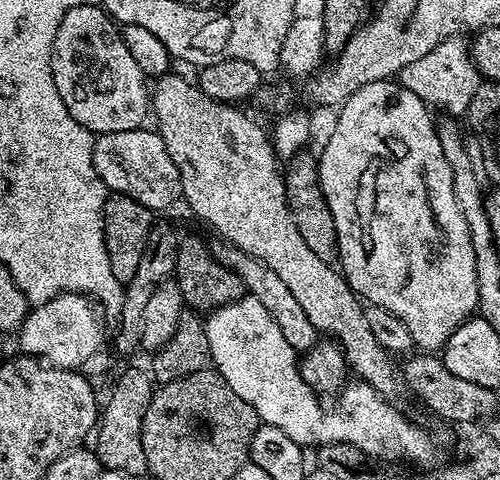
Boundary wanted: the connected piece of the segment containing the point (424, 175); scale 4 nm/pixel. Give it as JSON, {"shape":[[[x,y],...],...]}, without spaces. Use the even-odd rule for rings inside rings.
{"shape":[[[393,79],[380,82],[368,82],[368,86],[360,86],[337,109],[338,121],[322,148],[322,156],[317,157],[320,186],[324,190],[324,198],[328,202],[328,210],[332,210],[332,218],[336,222],[338,235],[338,254],[340,268],[344,273],[348,286],[354,295],[366,304],[375,304],[388,314],[396,314],[404,326],[408,326],[408,334],[412,334],[415,345],[422,350],[441,350],[452,333],[468,319],[475,315],[478,307],[478,291],[476,290],[476,254],[472,254],[472,238],[468,238],[468,222],[464,222],[464,214],[460,214],[460,206],[456,206],[456,194],[452,194],[452,170],[448,170],[448,162],[444,159],[444,150],[440,150],[440,138],[435,117],[430,117],[431,109],[412,91]]]}

